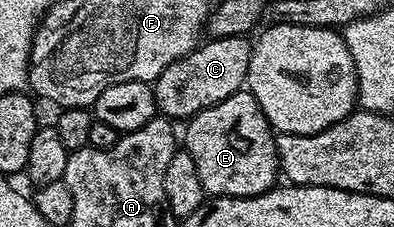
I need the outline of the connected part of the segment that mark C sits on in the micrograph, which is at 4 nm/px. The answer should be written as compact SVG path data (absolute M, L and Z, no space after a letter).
M214 37L171 63L152 82L157 108L170 119L188 119L215 103L223 103L227 95L242 92L249 76L253 41L244 37Z

